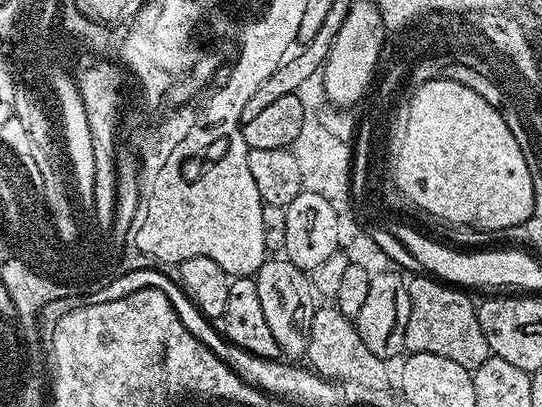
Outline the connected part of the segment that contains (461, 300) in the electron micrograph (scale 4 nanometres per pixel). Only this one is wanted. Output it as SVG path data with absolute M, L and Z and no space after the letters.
M435 277L411 279L409 289L409 325L405 325L405 348L410 353L437 353L457 361L464 369L474 373L486 359L492 358L489 342L481 333L476 304L466 290L440 282Z

